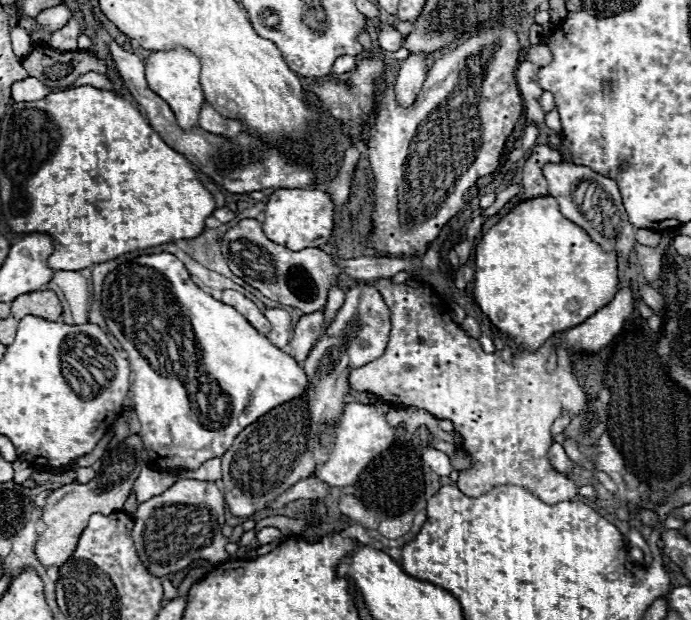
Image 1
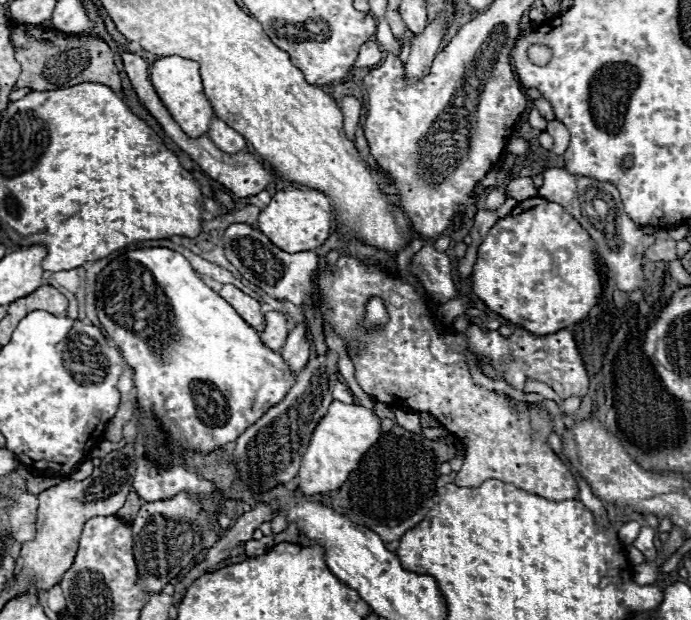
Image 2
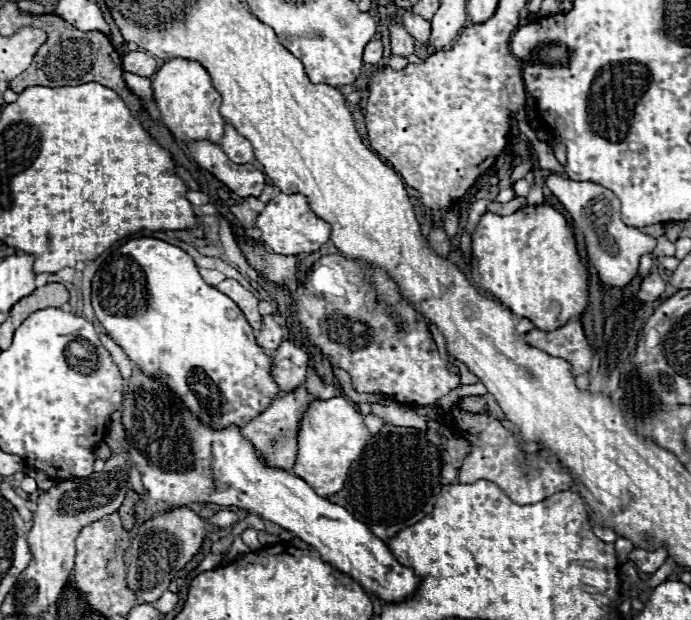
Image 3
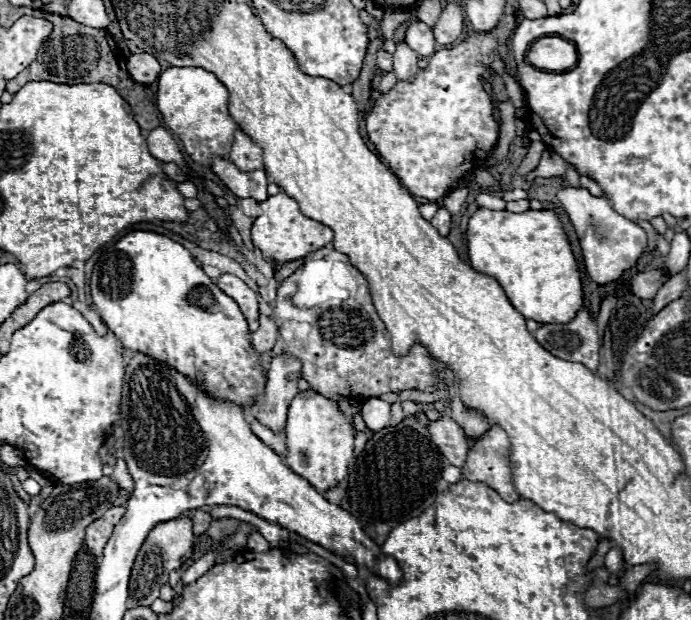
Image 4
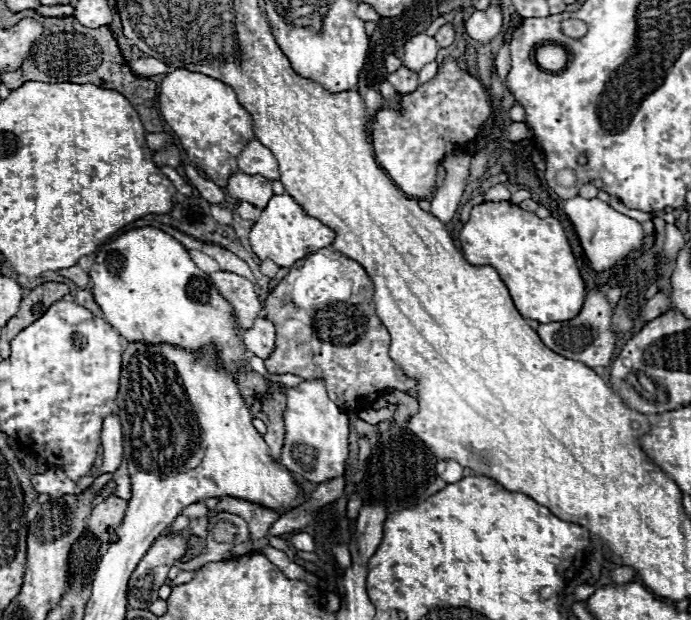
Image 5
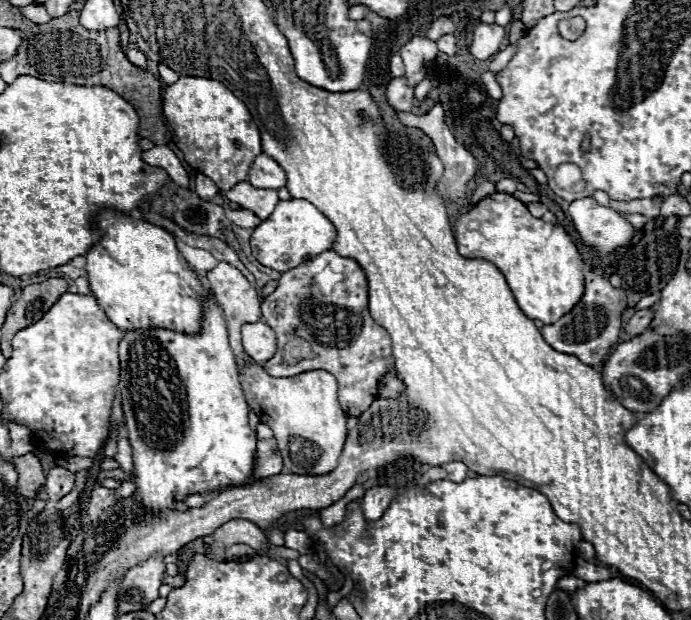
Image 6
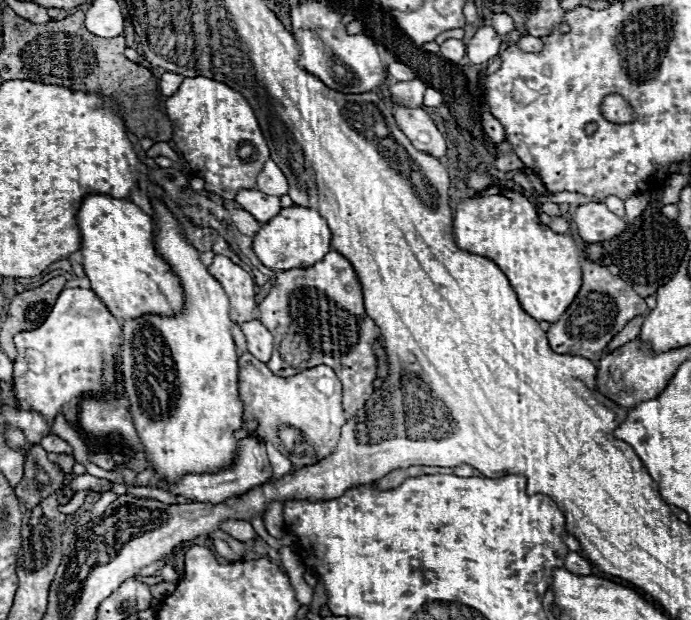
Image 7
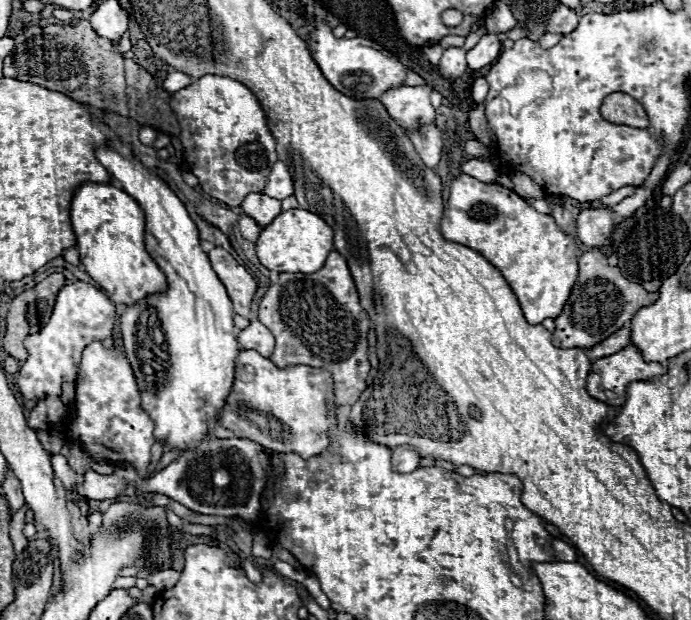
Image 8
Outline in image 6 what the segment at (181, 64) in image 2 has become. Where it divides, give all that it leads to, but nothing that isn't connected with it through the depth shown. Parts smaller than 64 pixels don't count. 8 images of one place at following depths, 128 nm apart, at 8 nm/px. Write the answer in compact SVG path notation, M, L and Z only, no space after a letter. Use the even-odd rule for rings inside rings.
M180 76L174 84L166 86L164 90L164 116L170 122L176 138L178 148L184 152L186 162L208 176L220 190L230 190L234 184L244 182L248 178L248 168L252 160L262 152L260 146L260 132L254 124L248 108L242 100L238 100L224 84L210 78L198 78L198 76Z

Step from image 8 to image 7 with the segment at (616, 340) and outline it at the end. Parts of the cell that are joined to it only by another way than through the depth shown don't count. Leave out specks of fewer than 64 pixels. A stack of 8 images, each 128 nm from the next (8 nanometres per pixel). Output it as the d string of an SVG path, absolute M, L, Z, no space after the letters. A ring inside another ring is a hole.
M640 314L640 316L636 316L636 318L632 318L612 340L610 340L610 344L606 346L606 352L612 352L612 350L616 350L616 348L620 348L620 346L624 346L626 342L632 342L632 340L636 340L638 338L638 334L640 334L640 328L642 328L642 322L644 322L644 314Z

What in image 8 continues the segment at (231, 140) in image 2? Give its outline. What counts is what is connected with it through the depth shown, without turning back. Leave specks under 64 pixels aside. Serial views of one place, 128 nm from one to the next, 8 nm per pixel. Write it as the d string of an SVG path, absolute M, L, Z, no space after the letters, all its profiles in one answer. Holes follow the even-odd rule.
M276 162L272 166L270 176L266 180L266 186L264 186L264 194L272 196L272 198L278 198L278 200L284 200L284 198L294 194L292 176L290 176L288 166L284 162Z

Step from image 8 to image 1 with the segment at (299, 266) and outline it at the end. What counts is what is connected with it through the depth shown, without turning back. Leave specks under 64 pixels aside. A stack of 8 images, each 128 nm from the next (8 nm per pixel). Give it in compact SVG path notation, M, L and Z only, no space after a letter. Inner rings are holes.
M278 188L270 194L264 210L264 232L266 236L290 250L320 248L332 234L334 228L334 202L324 190L298 190L298 188Z

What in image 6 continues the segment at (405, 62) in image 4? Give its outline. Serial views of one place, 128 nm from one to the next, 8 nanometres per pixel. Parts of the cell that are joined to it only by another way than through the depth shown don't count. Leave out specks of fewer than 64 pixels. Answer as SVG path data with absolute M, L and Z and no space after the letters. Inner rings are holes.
M406 76L392 78L386 90L388 102L392 108L402 110L402 112L412 112L414 110L414 88L408 84Z

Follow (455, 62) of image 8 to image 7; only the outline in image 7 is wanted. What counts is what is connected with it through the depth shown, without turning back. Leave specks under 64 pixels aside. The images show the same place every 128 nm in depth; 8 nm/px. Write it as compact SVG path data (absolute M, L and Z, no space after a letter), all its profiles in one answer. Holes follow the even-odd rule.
M450 38L446 40L442 46L440 46L440 56L452 60L452 62L460 62L466 54L466 46L462 40L456 40L456 38Z

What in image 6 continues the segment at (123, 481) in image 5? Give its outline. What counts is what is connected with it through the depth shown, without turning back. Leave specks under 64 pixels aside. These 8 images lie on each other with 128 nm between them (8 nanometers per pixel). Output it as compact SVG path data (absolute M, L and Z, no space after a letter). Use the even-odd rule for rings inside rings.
M127 439L118 441L117 454L114 459L125 473L131 474L133 472L132 448Z

